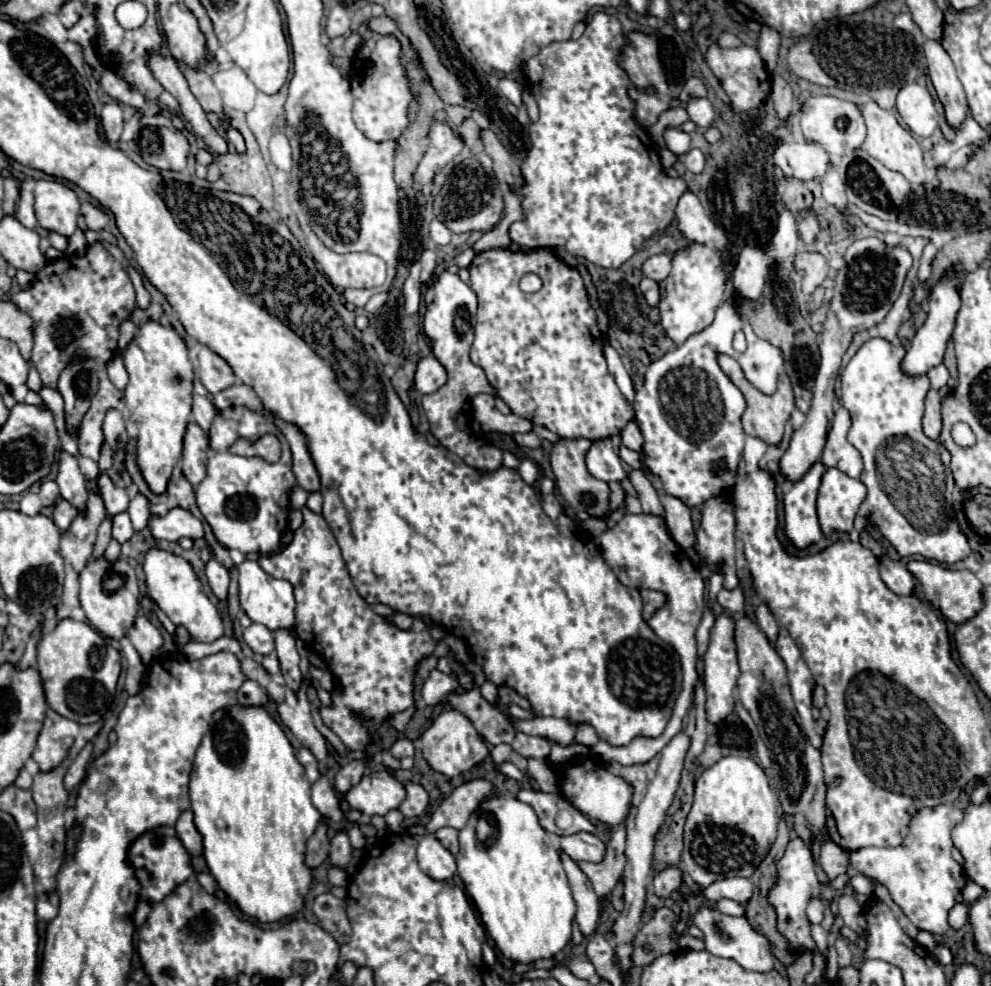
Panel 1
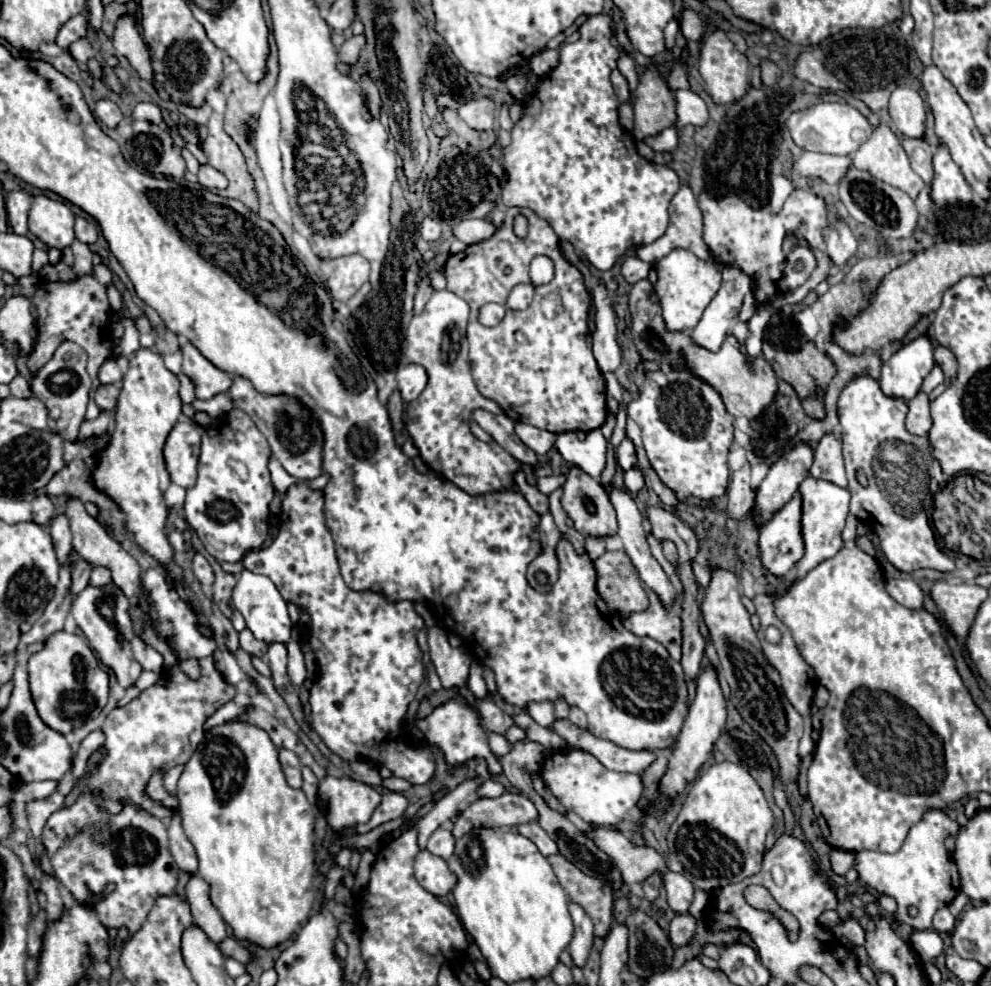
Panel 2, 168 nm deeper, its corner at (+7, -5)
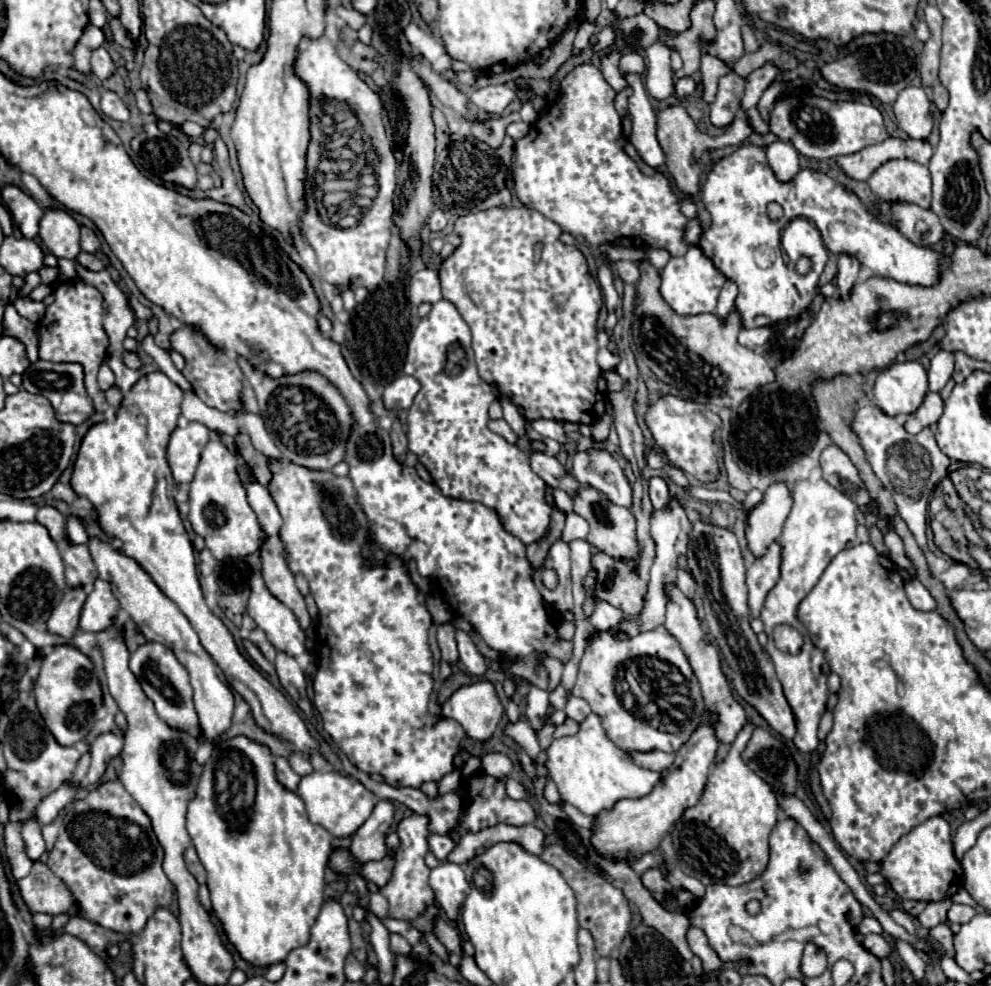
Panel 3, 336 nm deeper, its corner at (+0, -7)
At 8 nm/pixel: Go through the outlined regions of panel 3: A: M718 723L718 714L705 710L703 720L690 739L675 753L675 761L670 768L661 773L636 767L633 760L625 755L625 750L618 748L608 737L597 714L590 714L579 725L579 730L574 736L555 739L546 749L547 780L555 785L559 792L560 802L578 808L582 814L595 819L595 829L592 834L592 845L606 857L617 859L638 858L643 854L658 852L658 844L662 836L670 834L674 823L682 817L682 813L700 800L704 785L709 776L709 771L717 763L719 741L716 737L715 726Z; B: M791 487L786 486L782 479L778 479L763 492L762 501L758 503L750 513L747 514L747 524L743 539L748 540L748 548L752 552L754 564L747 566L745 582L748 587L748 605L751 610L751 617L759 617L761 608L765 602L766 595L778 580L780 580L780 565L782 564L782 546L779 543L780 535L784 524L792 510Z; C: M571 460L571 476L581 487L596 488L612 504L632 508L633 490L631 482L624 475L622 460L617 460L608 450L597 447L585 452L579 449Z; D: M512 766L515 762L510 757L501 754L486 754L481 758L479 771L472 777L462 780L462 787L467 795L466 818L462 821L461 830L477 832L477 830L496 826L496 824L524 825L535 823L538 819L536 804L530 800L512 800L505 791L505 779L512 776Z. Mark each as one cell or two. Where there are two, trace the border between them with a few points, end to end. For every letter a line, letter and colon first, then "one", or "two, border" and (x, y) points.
A: two, border (661, 773), (659, 780), (646, 795), (621, 799), (610, 810), (602, 811), (594, 818)
B: two, border (778, 541), (774, 541), (761, 555), (752, 558)
C: one
D: two, border (478, 771), (495, 779), (504, 779)

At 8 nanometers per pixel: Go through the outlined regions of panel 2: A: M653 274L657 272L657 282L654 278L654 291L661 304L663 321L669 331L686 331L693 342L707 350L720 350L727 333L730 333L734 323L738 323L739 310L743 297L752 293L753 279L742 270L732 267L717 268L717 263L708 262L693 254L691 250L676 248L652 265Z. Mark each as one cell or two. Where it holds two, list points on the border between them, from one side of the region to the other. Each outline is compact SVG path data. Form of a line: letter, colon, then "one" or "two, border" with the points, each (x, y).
A: two, border (722, 269), (718, 290), (702, 311), (697, 323), (687, 332)

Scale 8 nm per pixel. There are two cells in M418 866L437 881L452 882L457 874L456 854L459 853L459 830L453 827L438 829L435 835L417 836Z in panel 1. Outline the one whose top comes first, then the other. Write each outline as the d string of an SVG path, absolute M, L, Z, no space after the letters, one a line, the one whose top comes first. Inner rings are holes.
M446 826L438 829L435 836L452 855L459 853L459 830Z
M427 834L417 836L418 866L426 875L437 881L452 882L455 879L457 864L455 855L452 855L435 835Z

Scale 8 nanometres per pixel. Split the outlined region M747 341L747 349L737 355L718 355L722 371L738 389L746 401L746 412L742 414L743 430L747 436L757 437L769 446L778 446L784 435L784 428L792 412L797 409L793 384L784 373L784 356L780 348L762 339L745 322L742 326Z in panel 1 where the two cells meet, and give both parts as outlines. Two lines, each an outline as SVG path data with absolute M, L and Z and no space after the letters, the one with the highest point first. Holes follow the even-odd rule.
M745 322L742 326L747 349L735 355L748 380L760 393L772 395L777 391L779 378L784 373L784 356L780 348L762 339Z
M721 354L718 355L718 363L722 371L728 375L728 378L738 389L740 389L746 401L746 412L742 414L741 421L743 423L743 430L747 436L757 437L767 443L769 446L778 446L782 441L784 435L784 428L790 419L792 412L797 409L795 396L793 392L793 384L790 382L785 373L779 378L777 391L772 395L764 395L760 390L756 389L744 376L742 368L734 355Z

